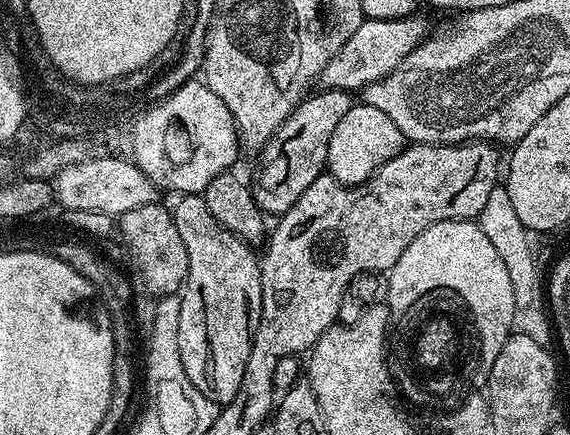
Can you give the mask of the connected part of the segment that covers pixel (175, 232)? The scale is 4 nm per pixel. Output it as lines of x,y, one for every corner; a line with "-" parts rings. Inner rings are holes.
157,202
143,204
119,218
119,238
129,249
129,262
141,281
140,289
150,296
177,294
189,275
187,244
183,244
179,228
175,228
170,207
161,205

